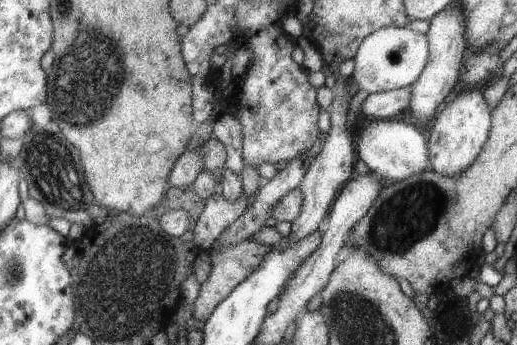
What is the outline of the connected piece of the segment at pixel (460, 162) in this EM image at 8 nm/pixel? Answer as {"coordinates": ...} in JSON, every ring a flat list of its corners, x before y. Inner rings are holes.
{"coordinates":[[466,88,453,93,433,118,434,124,427,142,430,168,443,177,458,176,474,162,484,147,488,130,492,130,490,110,478,90]]}

